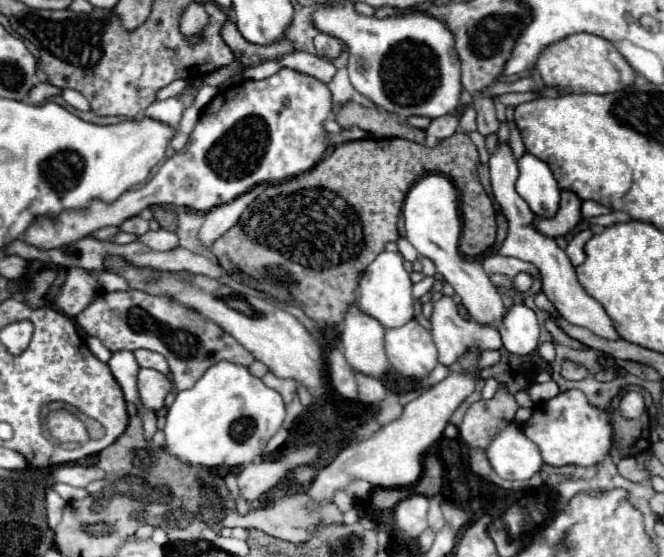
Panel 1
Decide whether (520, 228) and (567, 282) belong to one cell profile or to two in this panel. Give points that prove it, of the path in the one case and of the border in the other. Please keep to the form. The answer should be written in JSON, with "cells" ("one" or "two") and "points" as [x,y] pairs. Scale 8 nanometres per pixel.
{"cells":"one","points":[[544,253]]}

